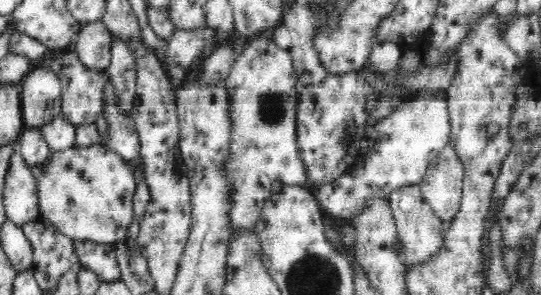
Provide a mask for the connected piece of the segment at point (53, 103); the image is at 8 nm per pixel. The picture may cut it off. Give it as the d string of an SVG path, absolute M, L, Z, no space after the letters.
M50 67L29 71L21 82L20 100L24 124L41 129L61 115L63 86Z

